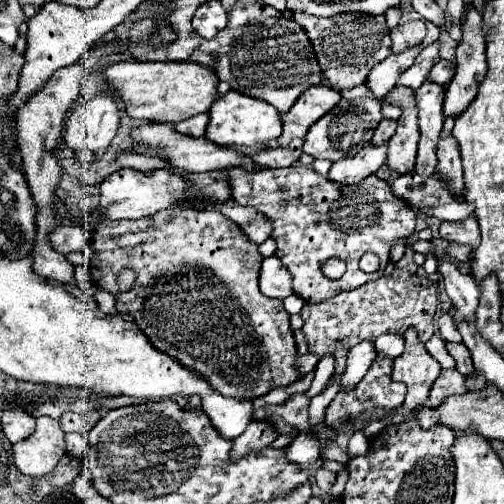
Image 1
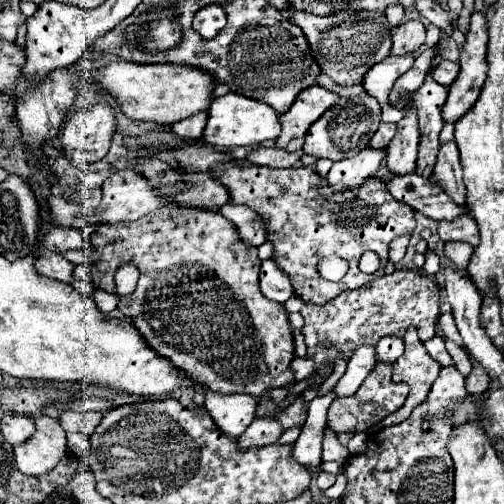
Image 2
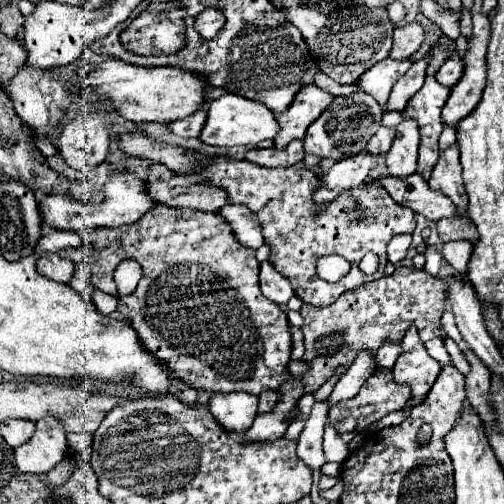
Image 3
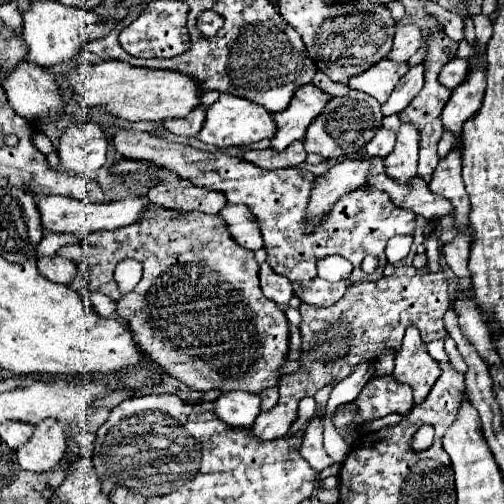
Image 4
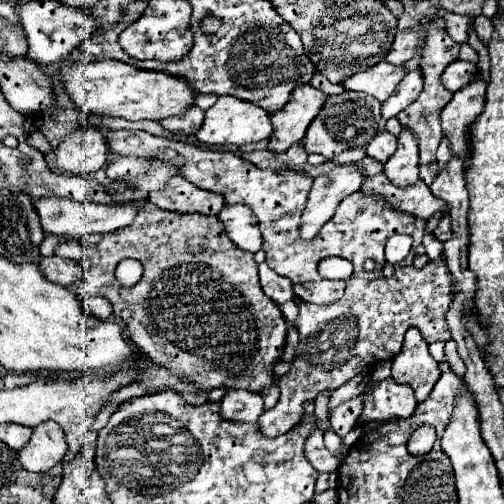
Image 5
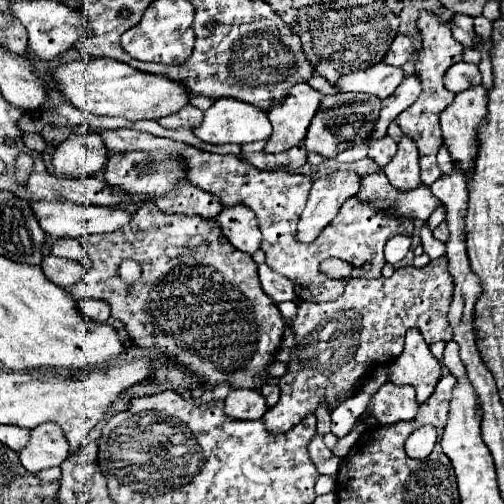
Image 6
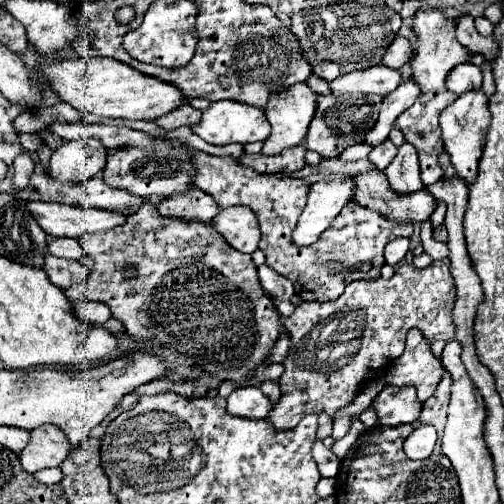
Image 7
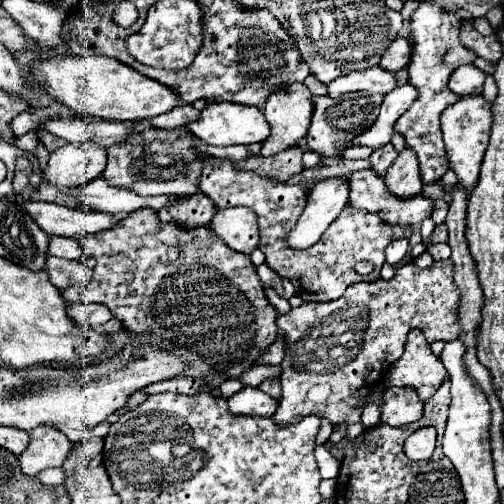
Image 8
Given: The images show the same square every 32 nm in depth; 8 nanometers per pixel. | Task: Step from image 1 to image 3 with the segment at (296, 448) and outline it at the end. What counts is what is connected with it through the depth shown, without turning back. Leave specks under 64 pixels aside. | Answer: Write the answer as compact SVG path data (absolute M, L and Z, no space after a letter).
M316 402L312 408L312 416L306 420L306 426L298 438L298 456L312 470L320 470L328 460L322 450L322 432L324 420L328 414L328 402Z

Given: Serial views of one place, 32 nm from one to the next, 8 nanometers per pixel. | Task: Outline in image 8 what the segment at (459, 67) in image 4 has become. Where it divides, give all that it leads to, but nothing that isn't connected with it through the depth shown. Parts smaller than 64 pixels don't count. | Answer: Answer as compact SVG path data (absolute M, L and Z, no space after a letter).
M470 64L470 66L456 68L456 72L452 72L450 76L448 86L458 96L476 96L476 94L482 94L484 80L486 80L486 74Z

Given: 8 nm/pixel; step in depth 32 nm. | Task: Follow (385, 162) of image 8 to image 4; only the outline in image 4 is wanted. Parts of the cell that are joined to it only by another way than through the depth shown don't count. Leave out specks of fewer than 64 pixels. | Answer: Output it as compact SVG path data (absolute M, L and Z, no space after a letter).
M380 128L376 136L366 144L366 154L372 158L386 158L396 144L396 134L392 130Z

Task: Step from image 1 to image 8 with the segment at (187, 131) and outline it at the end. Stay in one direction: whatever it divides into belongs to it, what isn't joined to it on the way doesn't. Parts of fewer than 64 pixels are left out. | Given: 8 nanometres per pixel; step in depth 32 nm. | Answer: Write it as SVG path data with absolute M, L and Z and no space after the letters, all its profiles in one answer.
M176 104L170 112L164 112L156 118L150 120L152 126L158 126L158 128L182 128L186 126L188 122L196 120L200 116L200 110L196 110L194 106L182 106L182 104Z

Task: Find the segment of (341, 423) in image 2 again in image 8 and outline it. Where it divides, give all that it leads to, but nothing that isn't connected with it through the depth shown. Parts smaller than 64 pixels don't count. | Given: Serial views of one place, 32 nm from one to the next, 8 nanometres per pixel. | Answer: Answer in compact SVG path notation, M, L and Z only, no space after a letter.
M388 388L384 392L382 422L390 426L406 426L418 422L424 414L424 402L414 388Z

